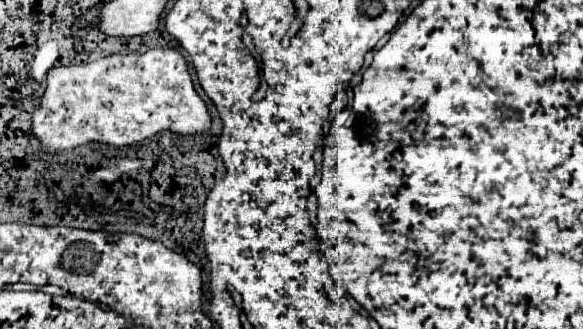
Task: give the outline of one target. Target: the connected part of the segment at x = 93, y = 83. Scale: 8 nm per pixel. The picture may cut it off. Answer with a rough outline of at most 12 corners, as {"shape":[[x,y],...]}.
{"shape":[[174,48],[48,72],[52,150],[208,132]]}

